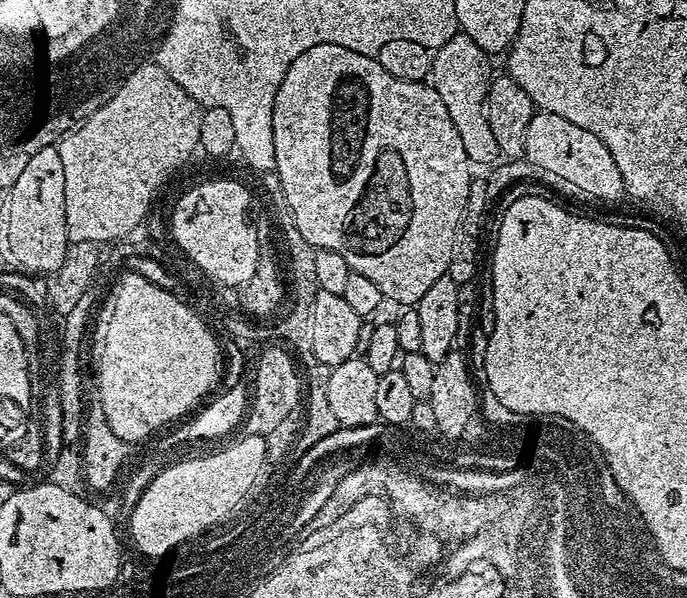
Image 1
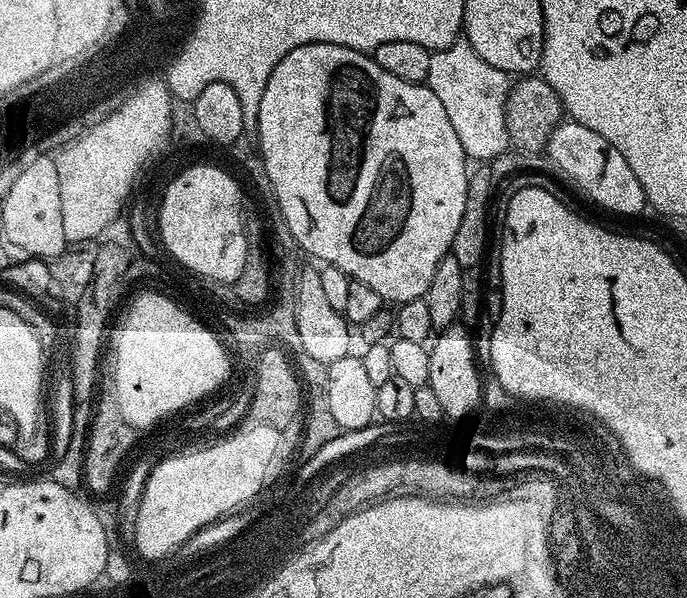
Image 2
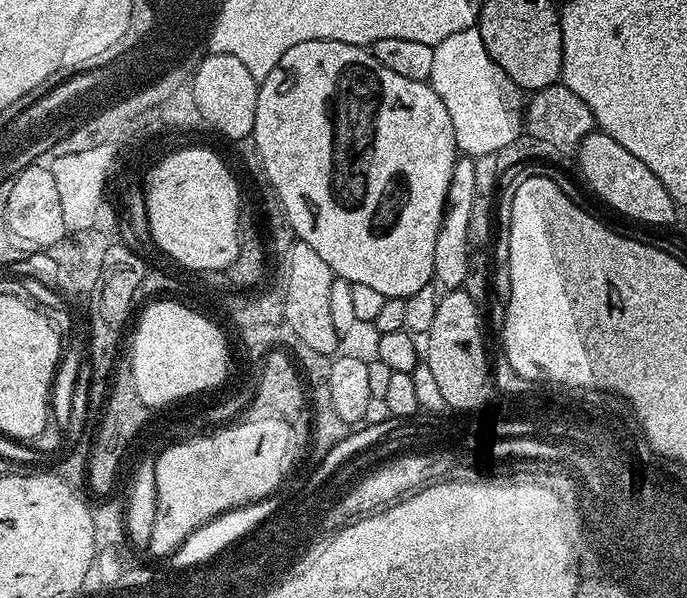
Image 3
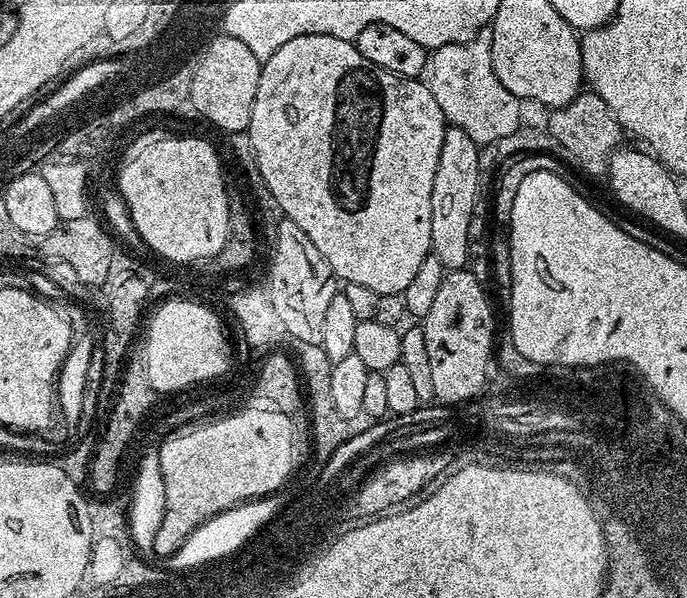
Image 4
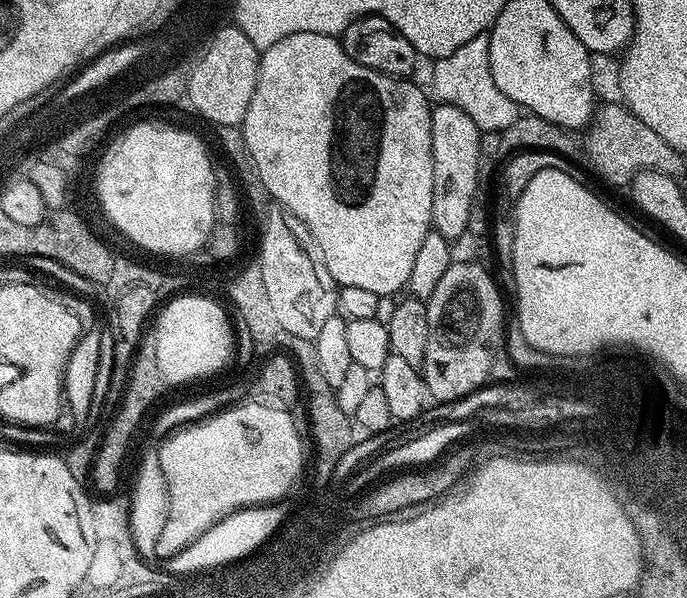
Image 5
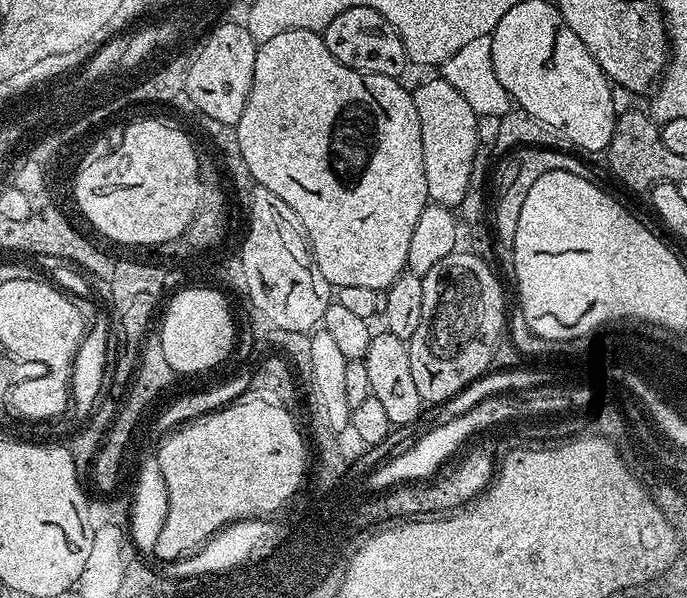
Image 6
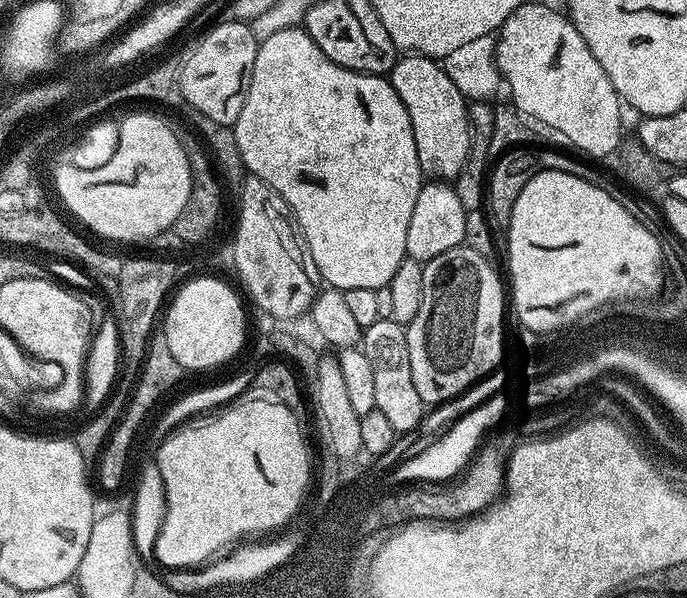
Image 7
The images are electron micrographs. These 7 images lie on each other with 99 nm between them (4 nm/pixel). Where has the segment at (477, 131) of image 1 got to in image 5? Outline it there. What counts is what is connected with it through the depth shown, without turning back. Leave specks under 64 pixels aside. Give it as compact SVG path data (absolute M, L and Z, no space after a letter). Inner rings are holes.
M487 35L470 38L466 46L458 46L454 54L446 54L431 65L432 88L440 95L441 101L457 104L478 127L481 133L502 133L522 115L519 104L498 90L498 82L494 82L494 74L490 74L490 42Z

